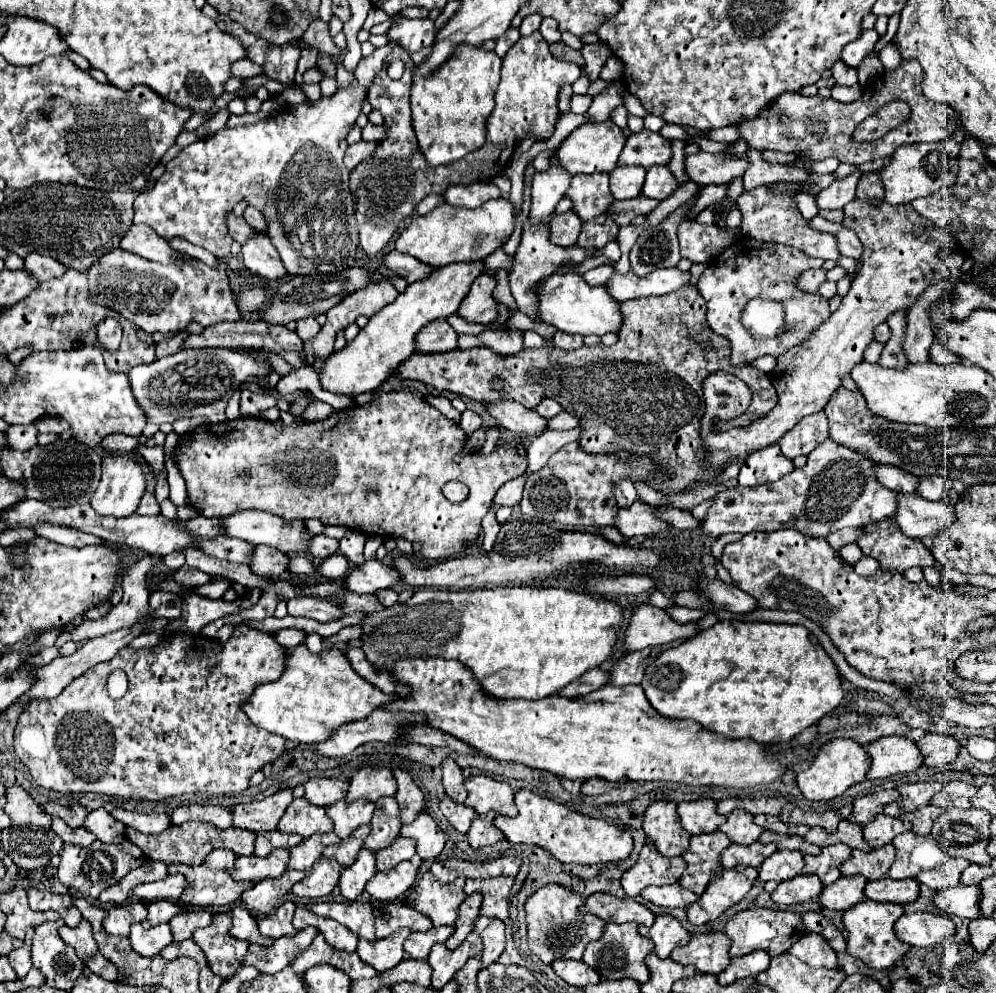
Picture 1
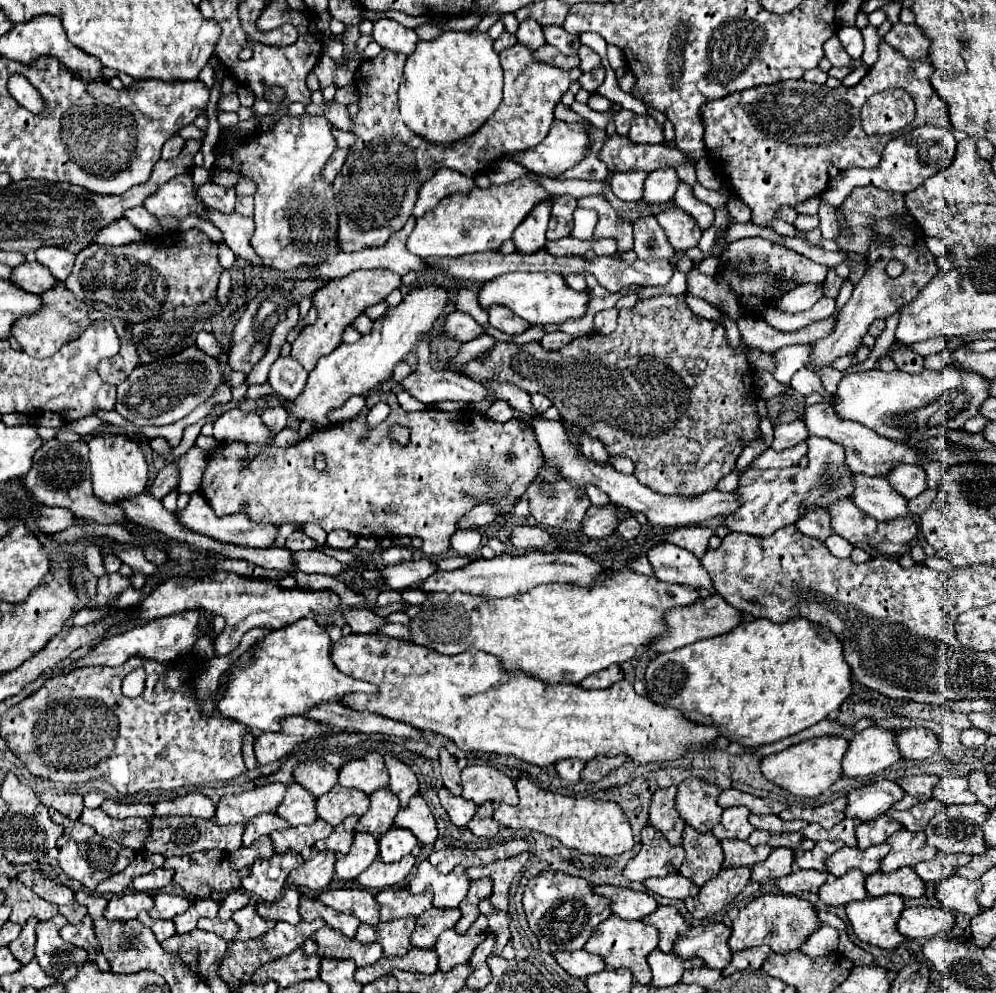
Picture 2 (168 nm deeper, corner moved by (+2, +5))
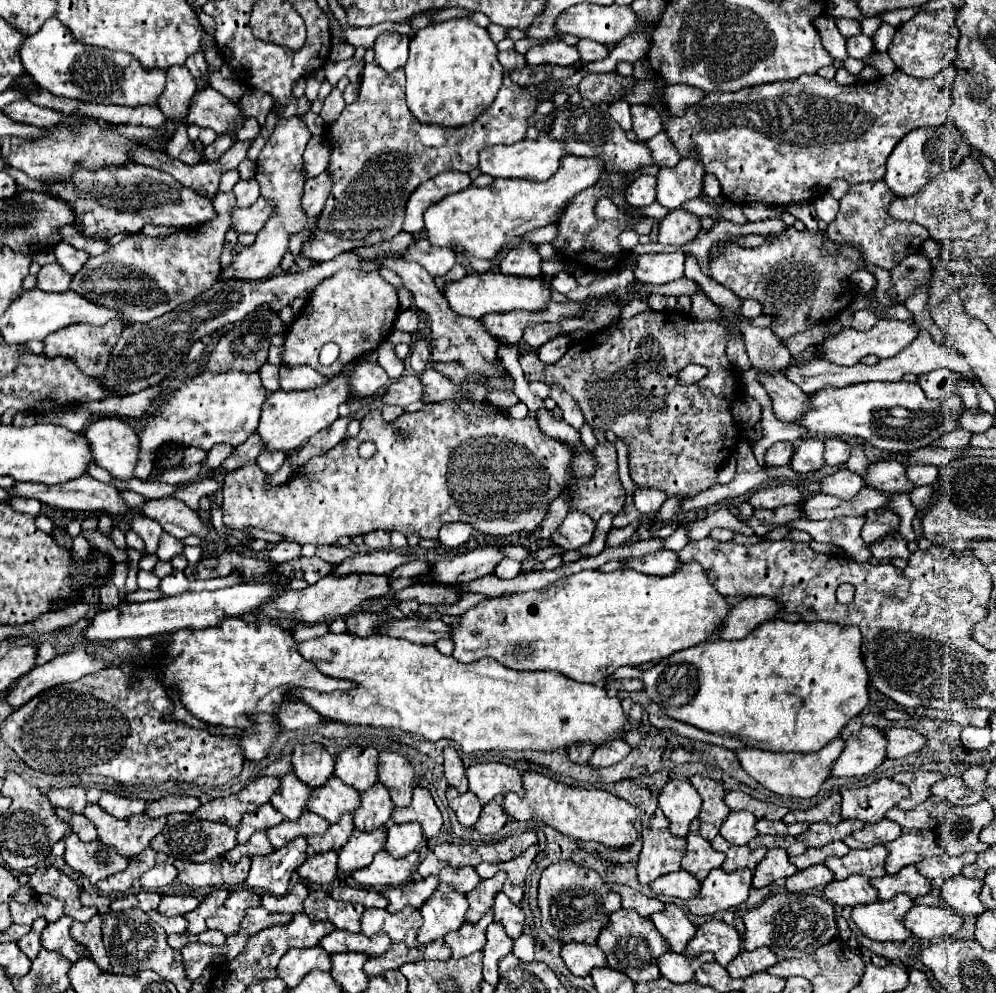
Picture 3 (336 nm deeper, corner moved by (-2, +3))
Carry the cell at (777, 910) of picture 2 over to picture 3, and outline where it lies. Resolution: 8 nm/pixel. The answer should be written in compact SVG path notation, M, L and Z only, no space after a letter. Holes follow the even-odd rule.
M775 894L767 898L759 908L749 910L743 916L745 922L745 950L757 950L761 946L771 948L779 960L805 958L817 948L825 946L837 936L833 904L811 894Z

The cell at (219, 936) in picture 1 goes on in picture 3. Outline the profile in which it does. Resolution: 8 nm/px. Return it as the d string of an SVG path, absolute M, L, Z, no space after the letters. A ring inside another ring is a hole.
M243 888L243 890L235 890L229 894L229 898L217 908L215 916L211 916L207 920L207 928L213 928L213 930L219 930L227 936L235 934L239 930L239 924L245 916L245 910L249 908L255 908L255 906L261 906L261 898L259 894L255 894L253 890L249 888Z

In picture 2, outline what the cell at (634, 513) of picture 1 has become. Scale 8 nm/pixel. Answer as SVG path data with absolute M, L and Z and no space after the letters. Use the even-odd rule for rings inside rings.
M591 506L583 518L583 532L589 538L603 538L615 532L619 526L619 506Z

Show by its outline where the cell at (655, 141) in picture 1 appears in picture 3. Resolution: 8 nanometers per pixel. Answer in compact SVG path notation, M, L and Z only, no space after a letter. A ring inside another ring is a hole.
M633 104L631 116L633 116L633 132L637 134L639 140L649 140L663 130L657 110L651 110L651 106Z

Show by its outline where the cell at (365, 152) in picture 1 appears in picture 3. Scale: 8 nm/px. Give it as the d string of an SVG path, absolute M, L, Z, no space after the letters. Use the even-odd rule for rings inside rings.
M327 172L319 174L317 178L311 178L303 186L303 212L307 218L317 218L321 212L327 196L331 190L331 176Z

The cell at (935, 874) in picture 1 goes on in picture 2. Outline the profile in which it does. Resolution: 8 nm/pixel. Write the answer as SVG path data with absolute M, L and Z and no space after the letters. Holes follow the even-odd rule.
M939 852L931 862L919 862L913 866L913 870L917 872L917 876L923 882L931 882L931 884L939 884L945 878L955 874L955 868L961 864L967 864L969 856L967 854L945 854Z

